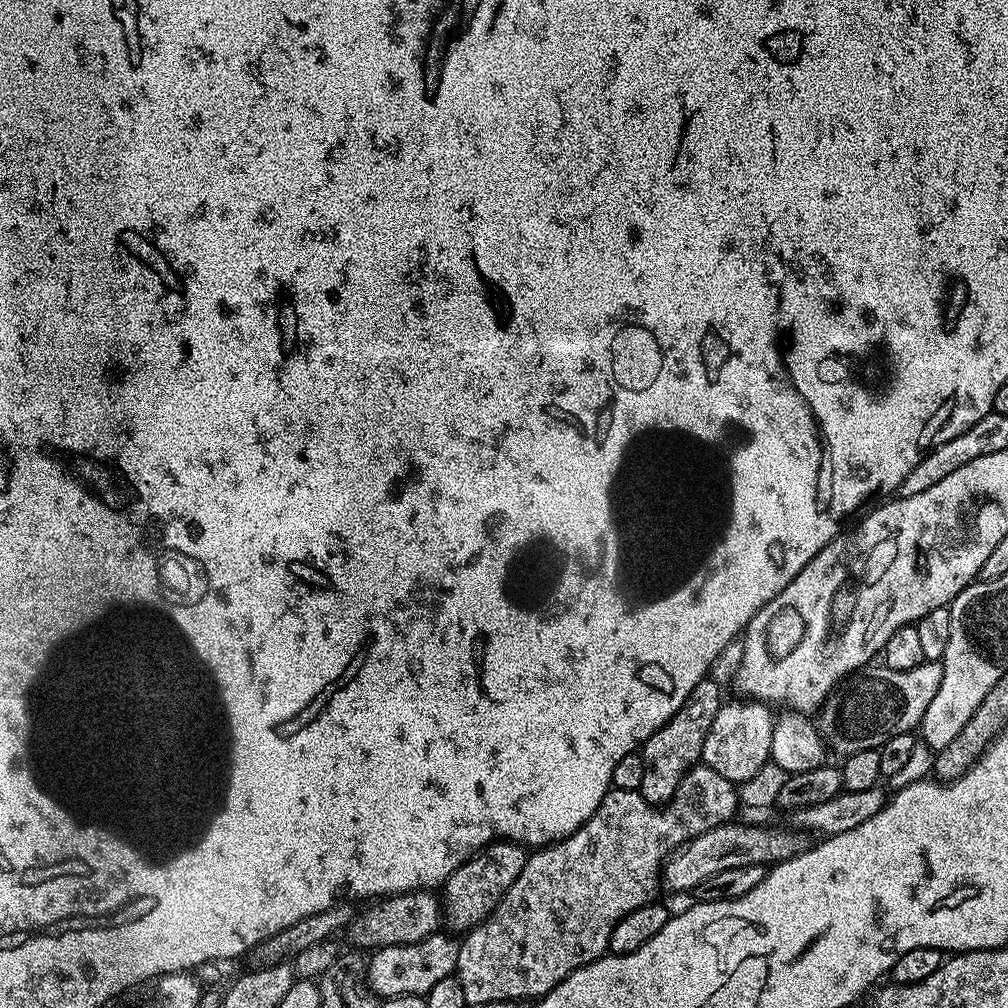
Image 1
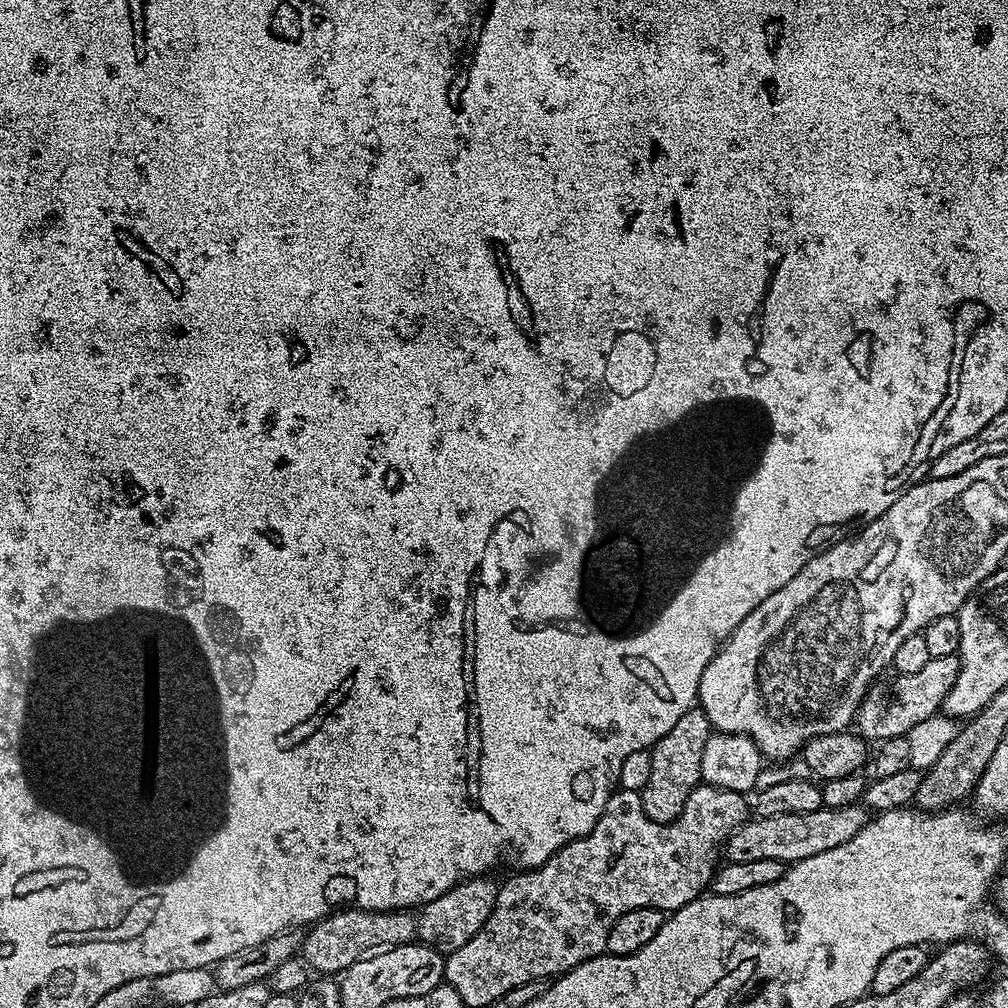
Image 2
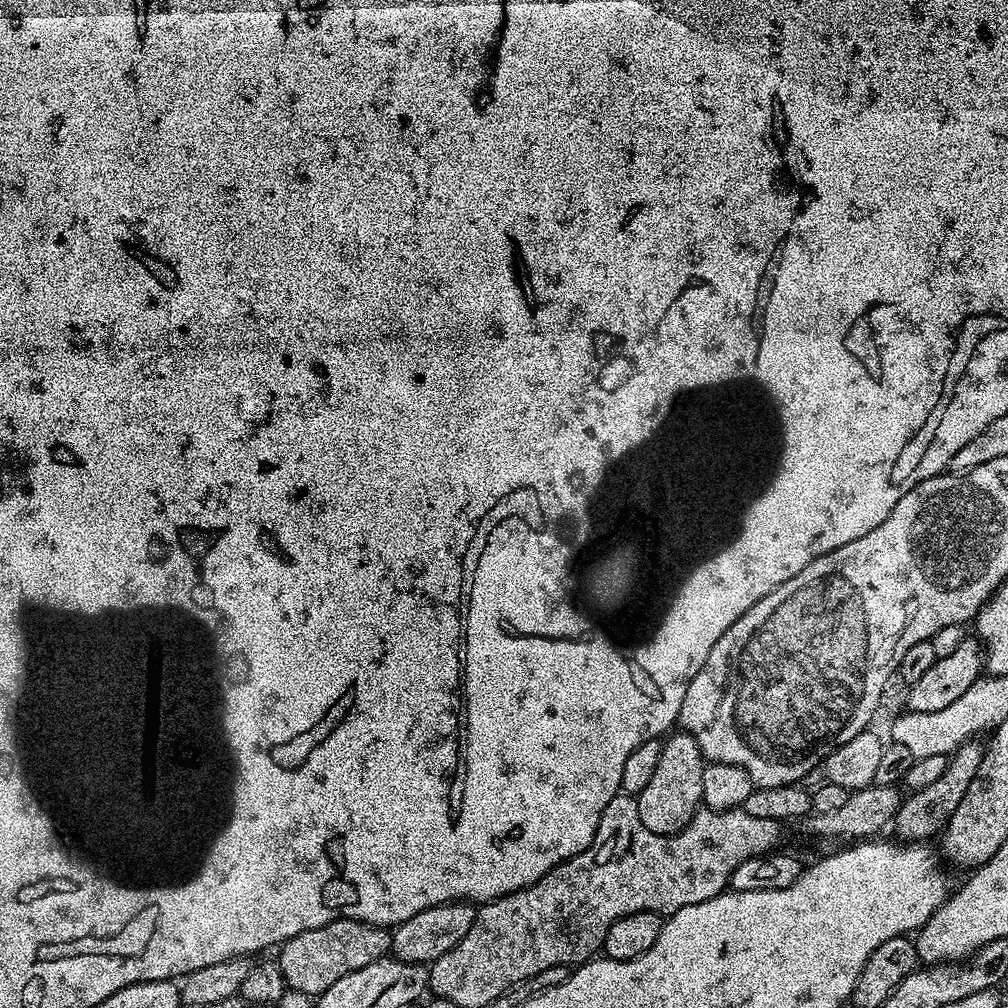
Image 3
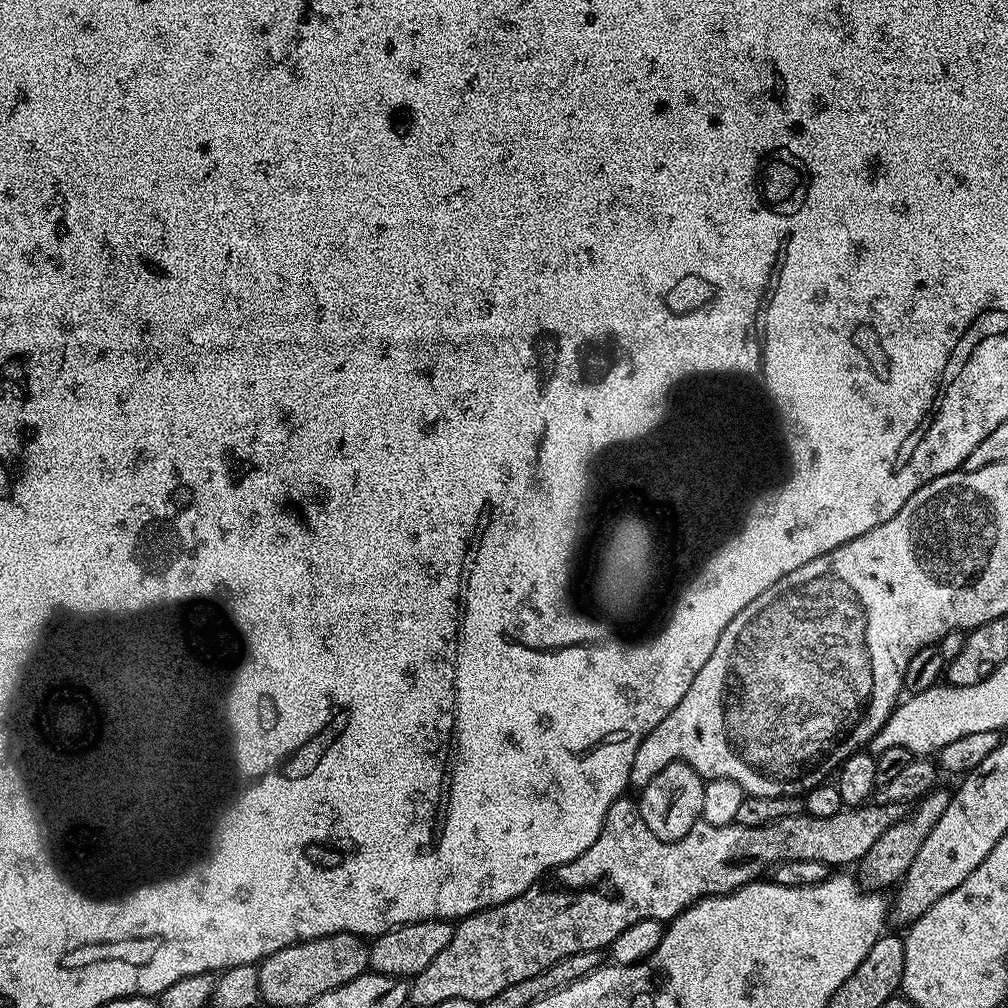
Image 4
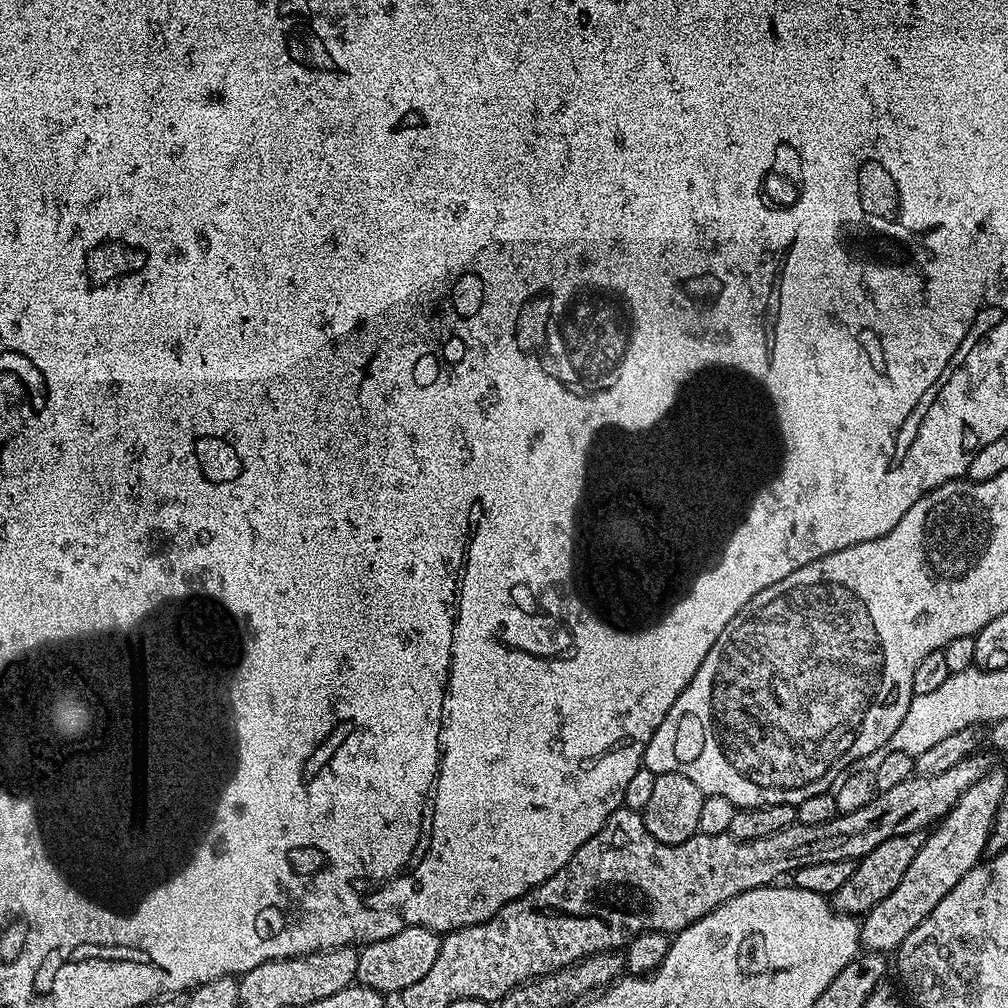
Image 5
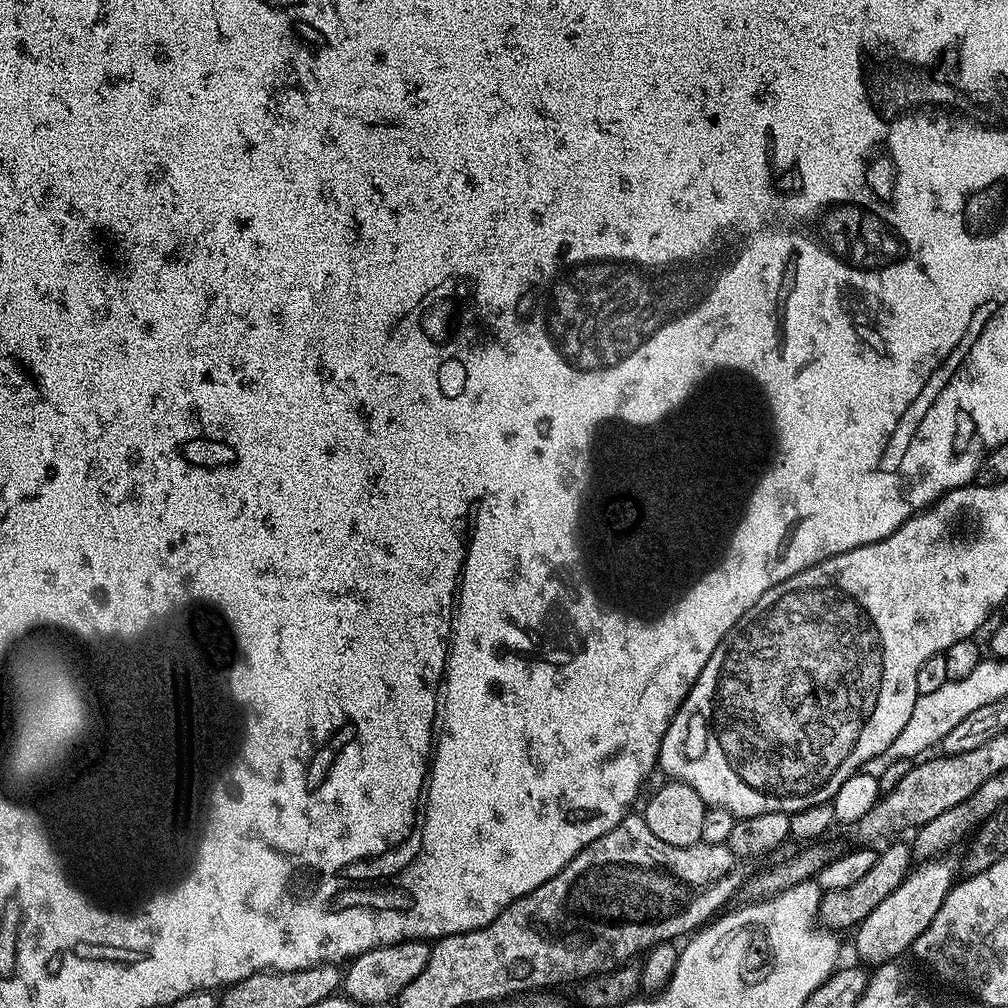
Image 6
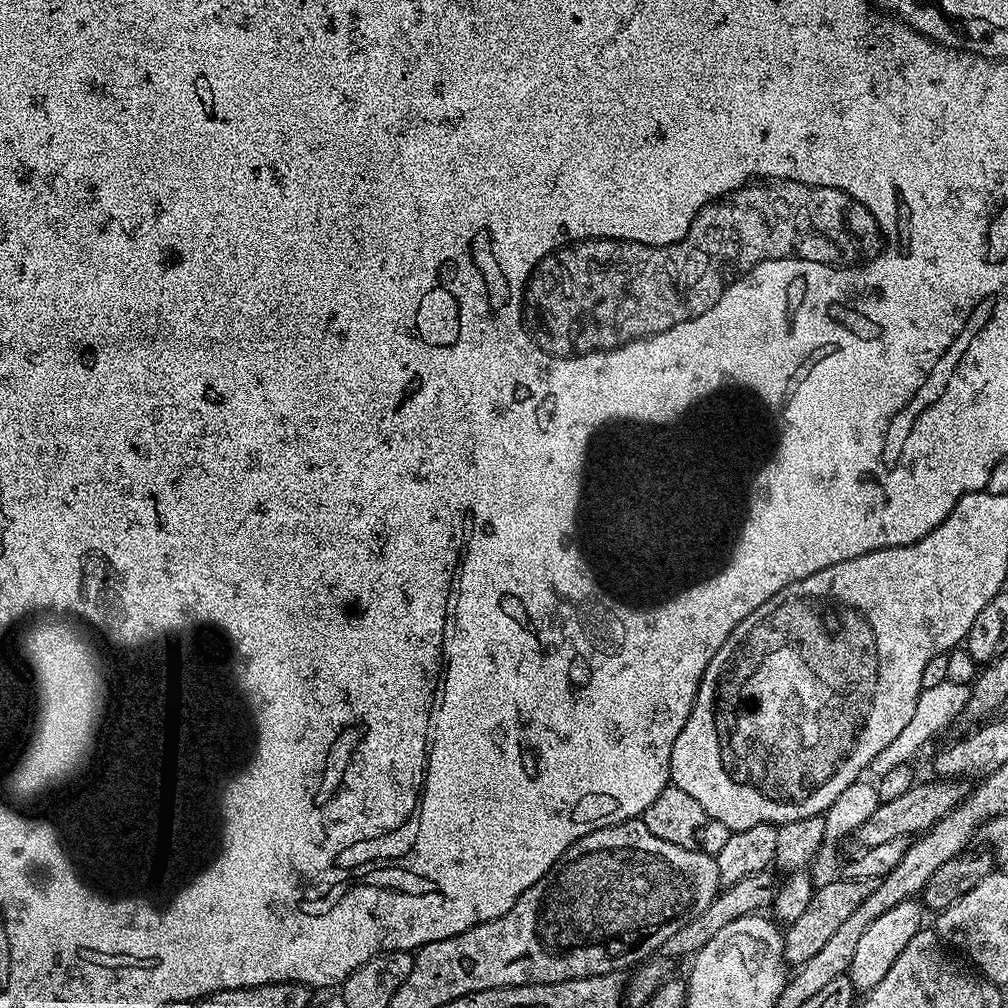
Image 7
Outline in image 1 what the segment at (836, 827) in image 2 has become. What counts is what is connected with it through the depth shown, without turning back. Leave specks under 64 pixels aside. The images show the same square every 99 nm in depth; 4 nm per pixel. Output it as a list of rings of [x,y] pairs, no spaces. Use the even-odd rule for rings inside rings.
[[[729,822],[719,824],[717,828],[706,830],[698,834],[693,840],[679,844],[667,860],[662,869],[662,884],[672,892],[691,893],[706,878],[714,878],[722,870],[731,870],[737,866],[754,866],[763,864],[771,866],[782,860],[788,860],[801,851],[802,844],[795,831],[784,828],[758,828]]]

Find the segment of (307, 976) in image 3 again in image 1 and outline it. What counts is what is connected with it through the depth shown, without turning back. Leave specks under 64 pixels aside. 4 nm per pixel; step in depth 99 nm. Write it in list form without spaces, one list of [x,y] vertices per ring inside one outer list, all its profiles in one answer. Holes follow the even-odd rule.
[[[435,891],[399,892],[379,902],[372,902],[364,913],[357,915],[350,925],[352,940],[357,949],[375,950],[399,944],[422,942],[428,936],[437,935],[442,928],[442,900]]]

